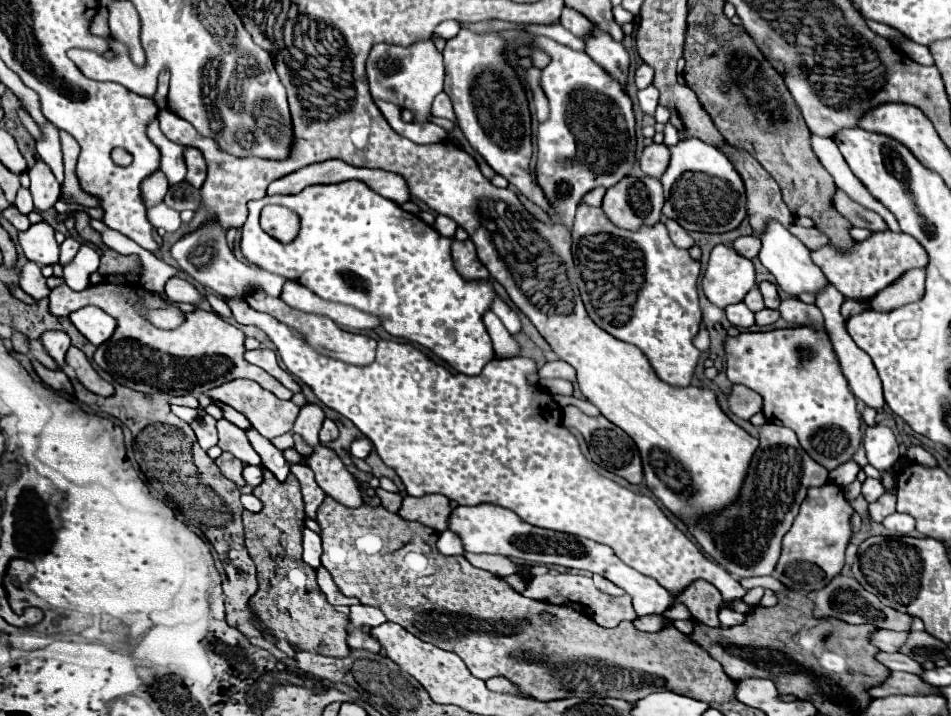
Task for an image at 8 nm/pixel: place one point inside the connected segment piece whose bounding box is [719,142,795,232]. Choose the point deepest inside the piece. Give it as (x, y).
(764, 201)

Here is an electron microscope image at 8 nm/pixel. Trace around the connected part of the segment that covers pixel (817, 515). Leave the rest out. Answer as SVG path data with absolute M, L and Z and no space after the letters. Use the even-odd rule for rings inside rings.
M829 482L823 488L811 488L807 498L801 504L801 510L783 538L781 558L775 566L773 578L777 578L783 586L799 592L815 592L821 590L835 578L845 562L845 548L853 536L851 504L843 496L843 488Z

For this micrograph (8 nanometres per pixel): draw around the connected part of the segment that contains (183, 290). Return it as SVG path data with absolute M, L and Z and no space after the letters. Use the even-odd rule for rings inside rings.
M169 278L165 284L165 294L175 300L175 302L189 302L189 304L197 304L201 300L199 290L189 284L183 278Z

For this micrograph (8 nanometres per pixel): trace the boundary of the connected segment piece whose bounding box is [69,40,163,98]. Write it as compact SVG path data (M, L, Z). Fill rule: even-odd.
M108 41L109 49L115 52L111 60L97 54L95 50L81 50L71 48L69 58L75 62L75 66L91 80L99 82L116 82L127 89L152 98L157 89L158 75L163 69L154 69L136 66L129 58L126 45L120 41Z

